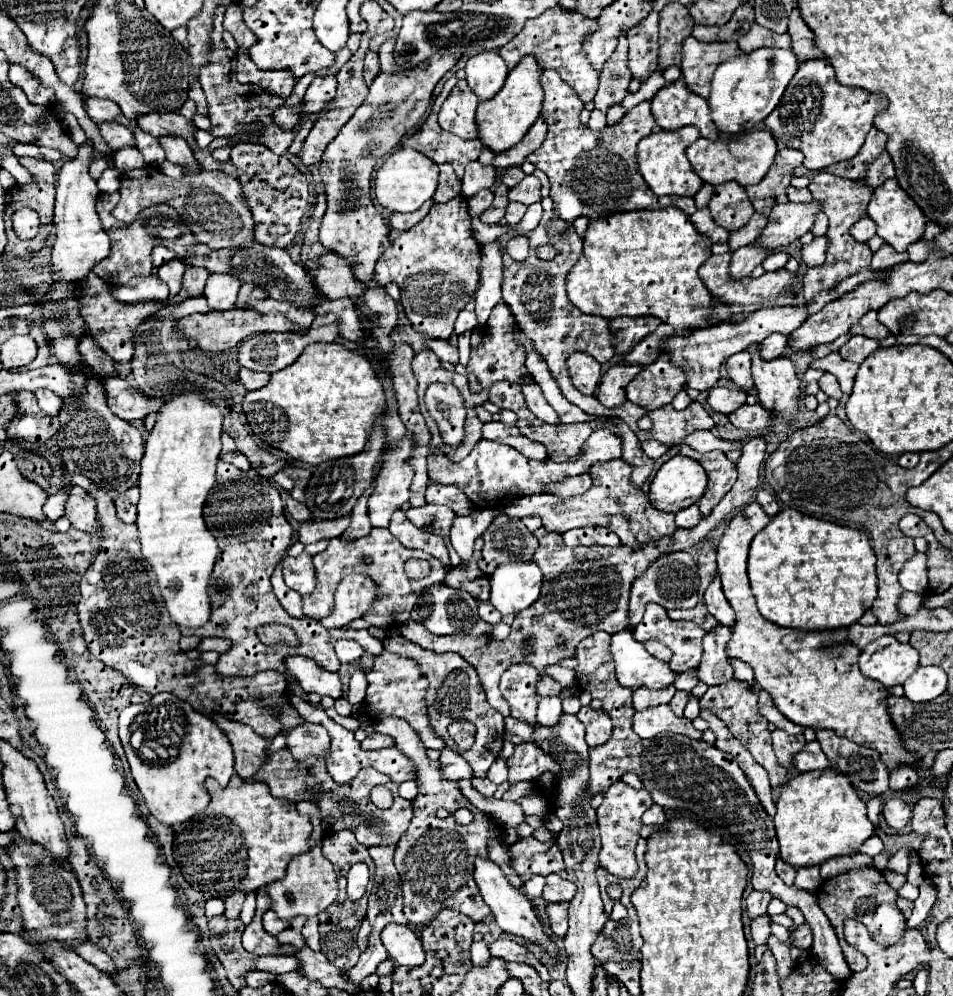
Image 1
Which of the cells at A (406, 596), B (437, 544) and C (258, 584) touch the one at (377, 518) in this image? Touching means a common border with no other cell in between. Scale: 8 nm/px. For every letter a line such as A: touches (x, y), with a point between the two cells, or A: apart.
A: touches (380, 527)
B: touches (392, 515)
C: apart

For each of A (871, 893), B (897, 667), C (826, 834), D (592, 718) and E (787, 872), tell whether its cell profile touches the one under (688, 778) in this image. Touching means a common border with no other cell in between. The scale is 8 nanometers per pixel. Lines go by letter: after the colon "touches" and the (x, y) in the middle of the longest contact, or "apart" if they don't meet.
A: touches (827, 919)
B: apart
C: touches (776, 836)
D: touches (611, 728)
E: touches (779, 876)

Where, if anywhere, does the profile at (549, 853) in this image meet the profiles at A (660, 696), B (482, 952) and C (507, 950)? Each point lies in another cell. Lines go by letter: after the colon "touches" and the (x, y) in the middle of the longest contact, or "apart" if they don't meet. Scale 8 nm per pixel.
A: apart
B: apart
C: apart

